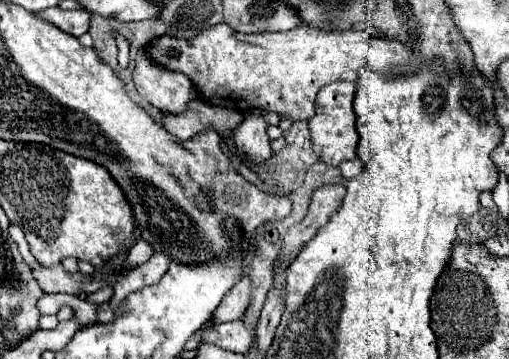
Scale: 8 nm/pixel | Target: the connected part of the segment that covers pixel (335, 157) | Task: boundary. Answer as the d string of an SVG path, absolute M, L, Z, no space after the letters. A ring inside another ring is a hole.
M342 81L330 83L322 87L316 97L316 115L308 121L310 123L310 137L314 143L314 153L320 161L328 165L340 165L342 161L354 159L358 153L358 129L356 129L356 113L354 113L354 95L356 85Z

